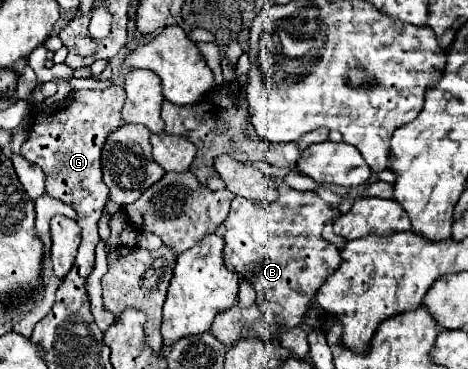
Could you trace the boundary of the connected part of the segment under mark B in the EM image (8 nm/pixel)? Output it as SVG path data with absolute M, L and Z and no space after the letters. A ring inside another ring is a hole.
M274 180L274 186L278 190L278 200L274 204L258 204L244 200L236 196L232 200L230 214L224 222L224 266L228 270L234 270L238 276L250 282L258 294L258 306L264 314L270 314L276 318L279 326L292 328L301 323L316 290L320 284L340 266L340 250L334 244L328 244L320 232L328 220L334 218L332 208L314 192L296 192L290 186L286 186L282 180Z

